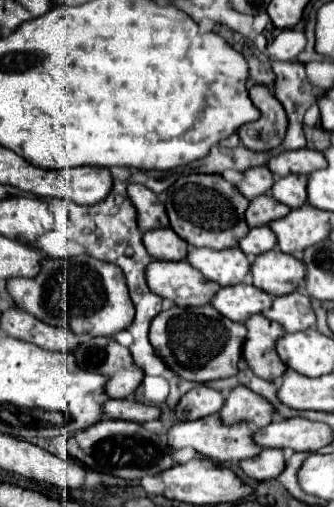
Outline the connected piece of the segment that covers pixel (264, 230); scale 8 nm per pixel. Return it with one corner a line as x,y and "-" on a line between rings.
259,226
259,228
251,228
247,232
245,238
239,240
239,248
247,254
247,256
257,256
261,252
267,252
271,248
275,248
277,238
271,232
269,226

